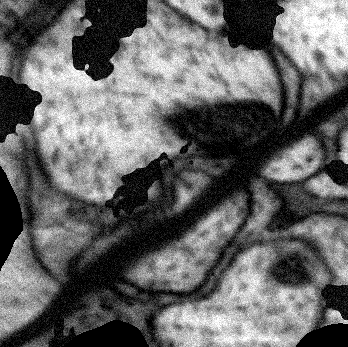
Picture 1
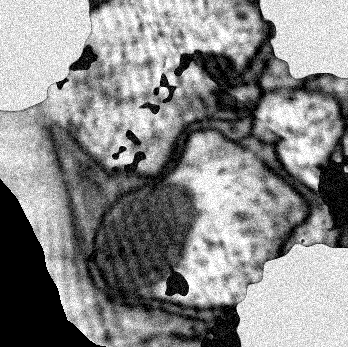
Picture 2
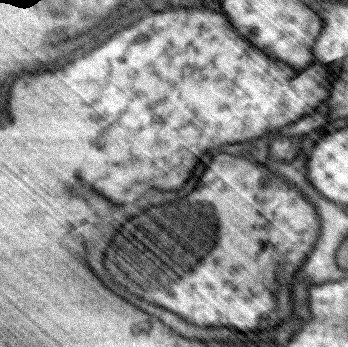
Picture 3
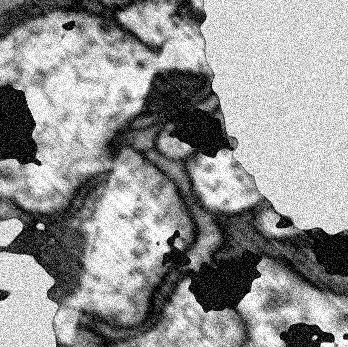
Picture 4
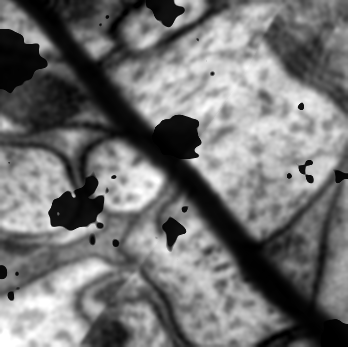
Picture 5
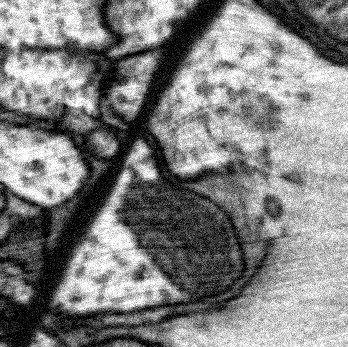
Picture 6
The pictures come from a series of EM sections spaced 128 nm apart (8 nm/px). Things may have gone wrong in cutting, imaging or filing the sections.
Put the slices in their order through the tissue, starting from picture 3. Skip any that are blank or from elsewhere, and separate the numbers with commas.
3, 6, 2, 5, 1, 4

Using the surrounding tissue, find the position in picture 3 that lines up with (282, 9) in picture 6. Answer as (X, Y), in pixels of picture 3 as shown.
(99, 26)

